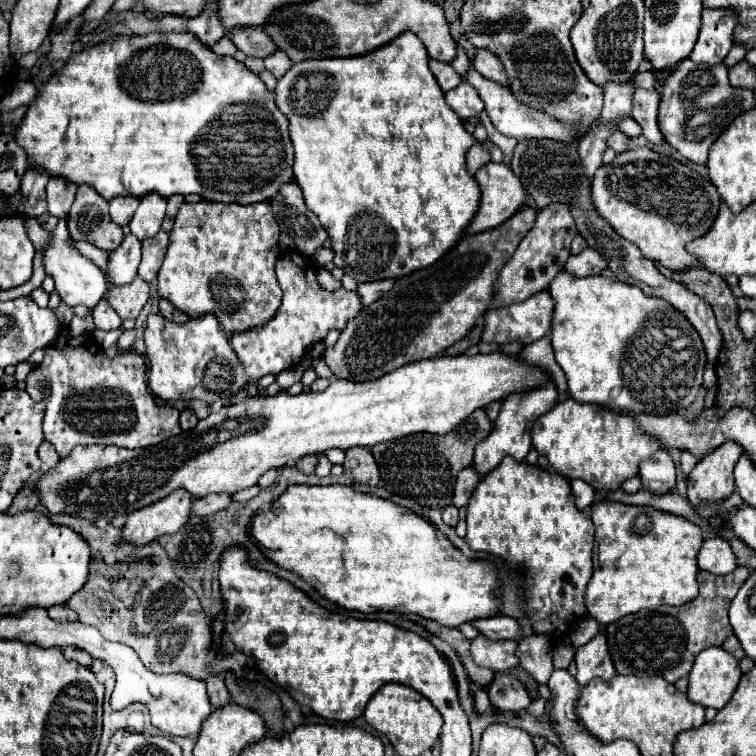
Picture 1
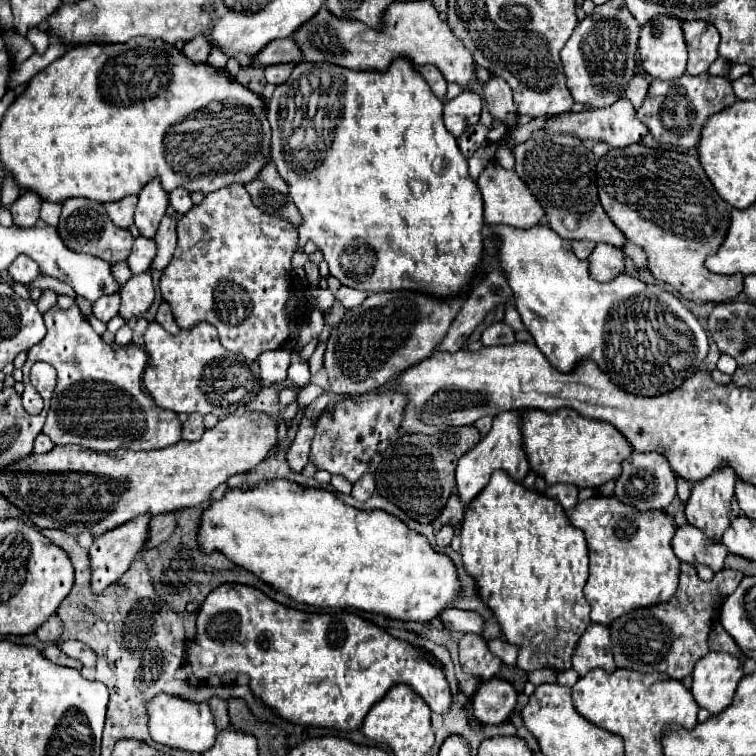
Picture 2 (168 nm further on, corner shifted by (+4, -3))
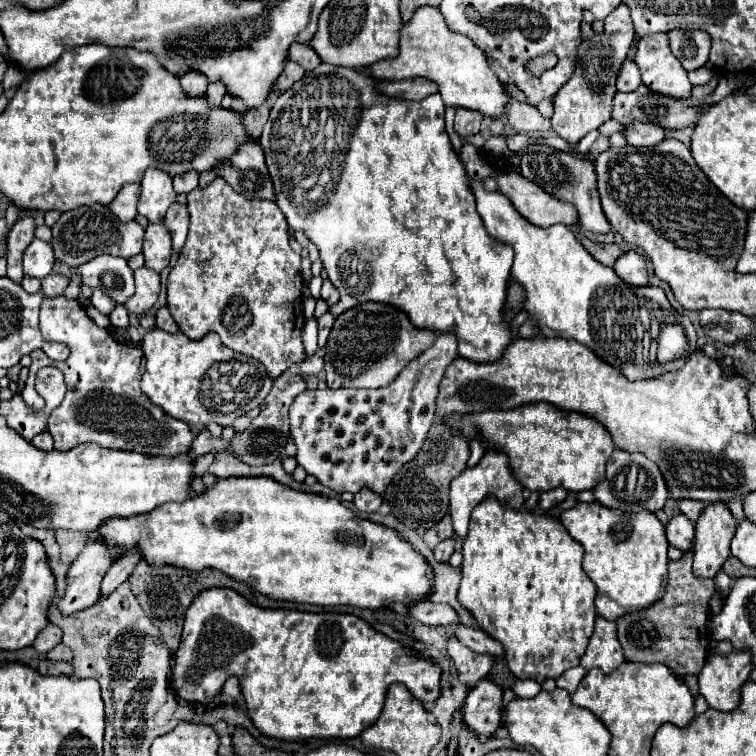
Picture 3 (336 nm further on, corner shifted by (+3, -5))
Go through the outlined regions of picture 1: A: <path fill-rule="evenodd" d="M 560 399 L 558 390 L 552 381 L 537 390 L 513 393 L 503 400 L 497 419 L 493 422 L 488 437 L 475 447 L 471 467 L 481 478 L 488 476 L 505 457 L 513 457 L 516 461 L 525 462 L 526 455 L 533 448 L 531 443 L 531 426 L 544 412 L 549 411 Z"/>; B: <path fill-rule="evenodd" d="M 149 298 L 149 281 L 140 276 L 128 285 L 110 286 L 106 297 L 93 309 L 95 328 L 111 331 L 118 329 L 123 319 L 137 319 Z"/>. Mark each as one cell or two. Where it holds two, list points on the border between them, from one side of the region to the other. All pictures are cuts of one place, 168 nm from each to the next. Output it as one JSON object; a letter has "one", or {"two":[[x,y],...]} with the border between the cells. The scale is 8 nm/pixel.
{"A":"one","B":{"two":[[106,296],[111,307],[122,319]]}}

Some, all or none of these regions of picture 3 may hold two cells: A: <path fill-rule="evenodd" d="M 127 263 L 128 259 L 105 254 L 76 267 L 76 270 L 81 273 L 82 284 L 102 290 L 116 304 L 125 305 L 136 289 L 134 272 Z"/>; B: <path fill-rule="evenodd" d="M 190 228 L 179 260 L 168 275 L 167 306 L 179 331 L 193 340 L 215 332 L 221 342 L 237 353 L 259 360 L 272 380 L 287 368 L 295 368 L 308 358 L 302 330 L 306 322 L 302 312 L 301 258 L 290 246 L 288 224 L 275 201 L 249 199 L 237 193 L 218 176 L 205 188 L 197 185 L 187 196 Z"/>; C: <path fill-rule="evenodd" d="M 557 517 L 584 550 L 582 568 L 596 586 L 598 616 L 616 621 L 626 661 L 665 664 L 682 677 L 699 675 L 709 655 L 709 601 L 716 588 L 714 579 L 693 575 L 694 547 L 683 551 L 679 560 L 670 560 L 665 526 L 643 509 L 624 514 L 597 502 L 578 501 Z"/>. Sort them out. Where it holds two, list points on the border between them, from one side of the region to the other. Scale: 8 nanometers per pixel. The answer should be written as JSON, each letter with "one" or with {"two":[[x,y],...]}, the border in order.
{"A":"one","B":"one","C":{"two":[[670,560],[667,563],[667,586],[664,594],[647,607],[628,610],[616,621]]}}

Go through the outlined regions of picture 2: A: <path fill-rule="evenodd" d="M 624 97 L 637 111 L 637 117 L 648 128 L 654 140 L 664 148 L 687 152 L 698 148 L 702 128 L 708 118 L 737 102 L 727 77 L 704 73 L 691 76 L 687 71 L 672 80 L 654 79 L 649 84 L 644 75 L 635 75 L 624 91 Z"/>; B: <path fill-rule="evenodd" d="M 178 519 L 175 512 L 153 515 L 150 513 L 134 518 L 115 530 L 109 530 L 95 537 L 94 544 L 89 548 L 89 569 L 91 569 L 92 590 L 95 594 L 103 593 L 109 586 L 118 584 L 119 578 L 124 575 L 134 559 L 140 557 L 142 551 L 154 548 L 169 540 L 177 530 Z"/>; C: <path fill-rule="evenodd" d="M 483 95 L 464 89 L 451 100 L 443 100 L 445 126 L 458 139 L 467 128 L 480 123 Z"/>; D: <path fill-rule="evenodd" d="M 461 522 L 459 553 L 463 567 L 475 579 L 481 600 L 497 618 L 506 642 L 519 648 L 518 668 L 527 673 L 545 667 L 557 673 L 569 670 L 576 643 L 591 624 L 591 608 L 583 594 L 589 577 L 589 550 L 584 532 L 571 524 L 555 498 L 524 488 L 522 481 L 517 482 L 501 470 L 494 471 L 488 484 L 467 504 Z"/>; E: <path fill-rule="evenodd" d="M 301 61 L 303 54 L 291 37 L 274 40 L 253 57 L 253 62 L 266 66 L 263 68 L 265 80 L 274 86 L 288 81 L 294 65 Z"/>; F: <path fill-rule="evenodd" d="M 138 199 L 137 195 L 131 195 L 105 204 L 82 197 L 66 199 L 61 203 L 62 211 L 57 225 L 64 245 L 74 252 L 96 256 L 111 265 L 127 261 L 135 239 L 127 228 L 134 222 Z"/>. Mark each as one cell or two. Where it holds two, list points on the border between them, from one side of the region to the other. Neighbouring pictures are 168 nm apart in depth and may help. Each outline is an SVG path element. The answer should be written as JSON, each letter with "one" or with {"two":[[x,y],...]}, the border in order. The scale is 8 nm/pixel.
{"A":{"two":[[649,84],[645,98],[637,111]]},"B":{"two":[[153,515],[150,521],[150,533],[145,548]]},"C":"one","D":"one","E":{"two":[[294,64],[285,61],[266,66]]},"F":{"two":[[103,204],[111,220],[116,225],[126,229]]}}

